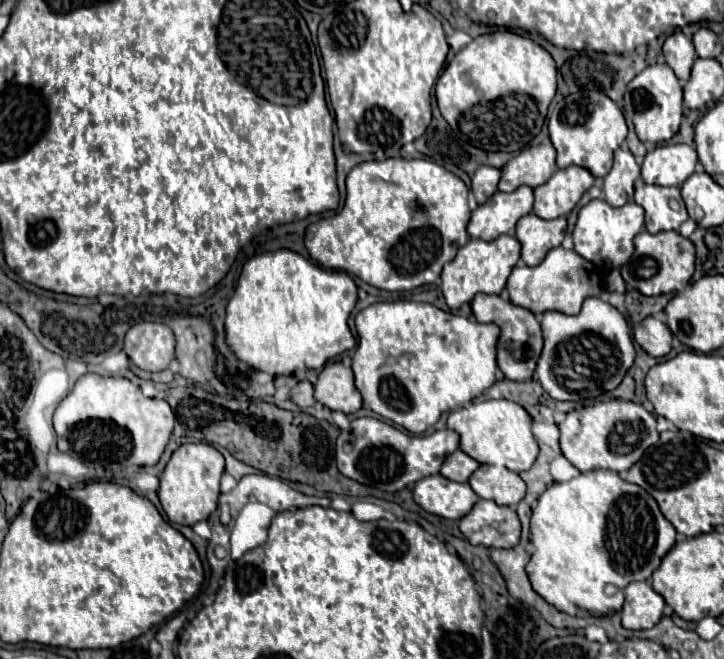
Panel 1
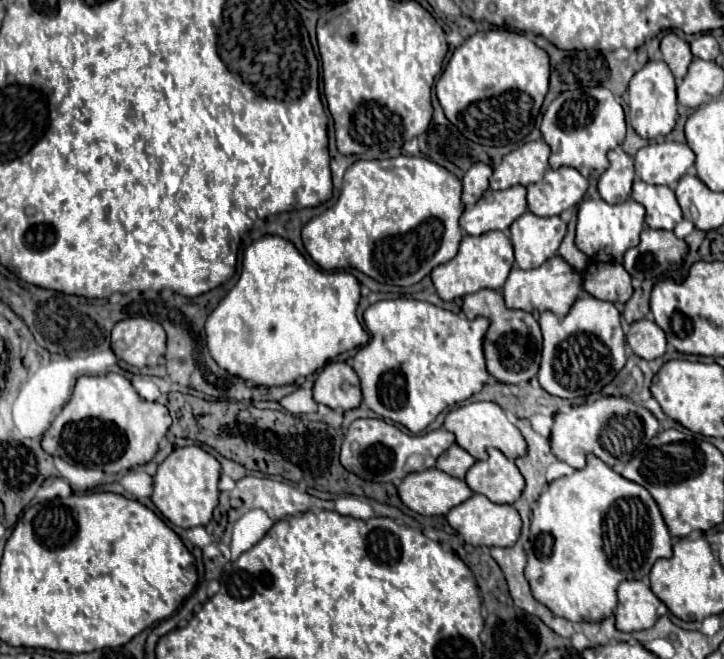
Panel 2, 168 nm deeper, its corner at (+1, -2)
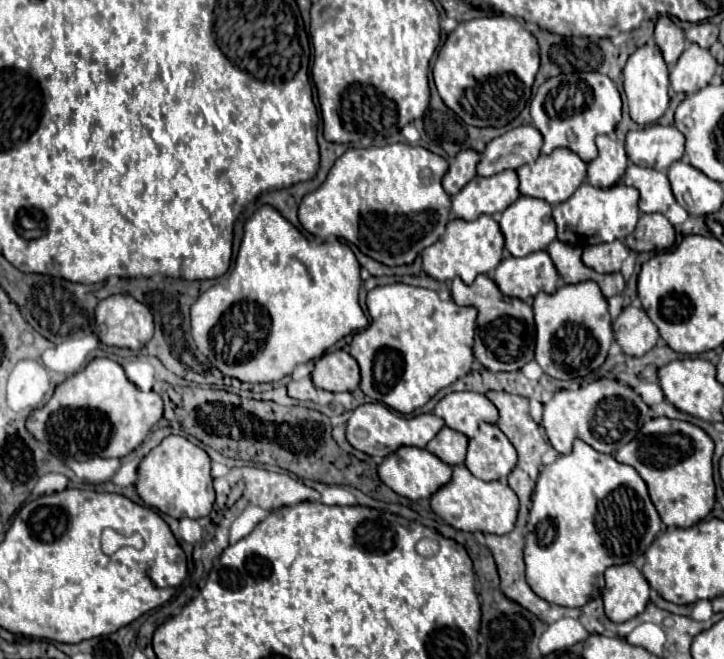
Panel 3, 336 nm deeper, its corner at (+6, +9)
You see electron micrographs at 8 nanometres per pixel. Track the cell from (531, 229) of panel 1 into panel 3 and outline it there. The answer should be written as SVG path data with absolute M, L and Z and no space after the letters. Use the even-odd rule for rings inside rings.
M519 197L503 211L499 225L505 235L505 249L513 257L543 251L555 239L551 205L541 199Z

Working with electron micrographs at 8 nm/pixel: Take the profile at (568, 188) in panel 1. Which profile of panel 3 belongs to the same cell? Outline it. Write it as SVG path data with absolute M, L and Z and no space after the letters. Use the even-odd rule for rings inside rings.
M555 149L551 155L541 155L533 165L523 165L517 169L519 175L519 191L527 197L537 197L543 201L549 201L551 205L567 201L577 187L587 179L587 165L569 149Z

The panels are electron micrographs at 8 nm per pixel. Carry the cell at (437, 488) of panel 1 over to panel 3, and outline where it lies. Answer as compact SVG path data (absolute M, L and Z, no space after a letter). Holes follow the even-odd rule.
M401 447L393 455L385 457L383 463L379 465L379 477L381 481L391 487L395 493L419 501L419 499L429 499L433 493L437 493L441 487L445 487L451 481L453 469L445 465L439 457L433 457L427 449L417 449L417 447Z

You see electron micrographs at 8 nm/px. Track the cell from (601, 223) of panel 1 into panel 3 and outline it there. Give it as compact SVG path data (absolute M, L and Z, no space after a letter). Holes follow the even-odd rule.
M583 183L567 201L555 205L553 219L557 223L557 239L577 247L589 247L597 243L611 243L625 239L633 233L639 219L639 193L629 185L613 185L609 189L597 189L589 183Z

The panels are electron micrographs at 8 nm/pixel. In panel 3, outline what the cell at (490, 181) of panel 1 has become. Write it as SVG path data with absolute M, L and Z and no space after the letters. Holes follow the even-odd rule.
M465 149L465 151L459 151L457 157L451 161L451 167L443 179L443 189L453 197L461 191L461 187L465 187L477 173L477 165L481 161L481 155L477 151L471 151L471 149Z

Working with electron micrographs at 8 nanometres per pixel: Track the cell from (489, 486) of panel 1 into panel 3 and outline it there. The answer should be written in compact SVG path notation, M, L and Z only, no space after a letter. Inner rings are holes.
M481 423L479 433L469 439L465 467L481 481L501 481L517 465L517 451L497 425Z

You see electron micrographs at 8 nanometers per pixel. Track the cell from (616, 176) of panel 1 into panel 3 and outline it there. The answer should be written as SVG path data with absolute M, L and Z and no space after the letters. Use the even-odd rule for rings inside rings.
M609 135L597 137L599 157L587 165L587 181L593 187L613 187L621 181L627 169L627 155L623 145Z

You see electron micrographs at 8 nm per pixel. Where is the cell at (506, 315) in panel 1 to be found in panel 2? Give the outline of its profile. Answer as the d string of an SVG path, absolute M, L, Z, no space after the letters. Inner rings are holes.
M480 290L476 294L464 296L462 312L468 318L484 316L490 320L490 328L486 332L484 342L484 356L486 356L486 368L488 372L498 380L506 384L520 384L528 382L538 374L540 366L540 354L542 354L542 334L536 318L524 310L510 310L504 304L504 298L496 290Z

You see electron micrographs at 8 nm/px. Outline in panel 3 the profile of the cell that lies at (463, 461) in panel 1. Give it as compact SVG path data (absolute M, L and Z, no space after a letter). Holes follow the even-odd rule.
M443 427L433 441L429 441L427 451L437 455L447 465L463 465L465 451L467 451L467 437L459 431Z

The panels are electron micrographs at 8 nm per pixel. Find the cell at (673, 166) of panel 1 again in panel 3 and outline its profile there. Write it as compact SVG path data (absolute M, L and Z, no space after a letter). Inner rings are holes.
M649 125L627 133L625 151L635 165L667 171L673 161L685 155L685 135L671 125Z

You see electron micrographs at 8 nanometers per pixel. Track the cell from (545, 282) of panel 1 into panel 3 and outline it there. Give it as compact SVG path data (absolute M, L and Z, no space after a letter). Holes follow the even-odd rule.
M547 251L527 257L505 257L495 269L495 283L507 297L527 301L537 293L555 293L559 273Z

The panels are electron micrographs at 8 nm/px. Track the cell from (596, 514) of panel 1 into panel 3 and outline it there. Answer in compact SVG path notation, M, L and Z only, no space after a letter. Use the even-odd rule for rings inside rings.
M575 441L573 451L569 455L559 455L555 463L547 465L541 469L539 479L537 479L537 487L533 493L533 501L531 501L531 511L529 511L529 521L527 521L527 535L525 535L525 565L527 565L527 583L529 587L545 601L555 603L555 605L563 605L563 607L583 607L587 605L593 597L599 597L603 587L605 587L605 579L603 573L605 569L613 567L613 565L623 565L623 563L635 563L635 559L639 555L643 555L647 551L647 547L653 543L655 535L661 529L661 517L657 513L657 509L653 507L649 493L647 493L647 485L645 481L639 477L639 473L623 463L617 463L611 455L599 453L593 447L589 447L583 441Z

